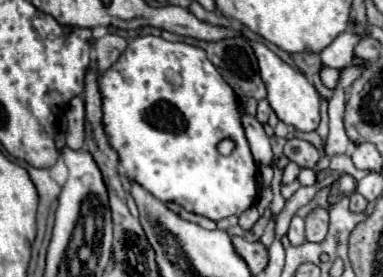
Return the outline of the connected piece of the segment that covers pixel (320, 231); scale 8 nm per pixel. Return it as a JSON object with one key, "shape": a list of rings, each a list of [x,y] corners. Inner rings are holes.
{"shape":[[[318,208],[306,216],[306,242],[322,242],[328,234],[328,210]]]}

